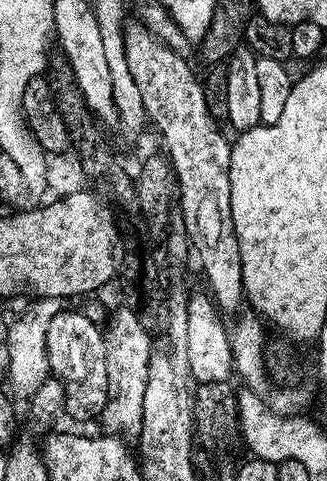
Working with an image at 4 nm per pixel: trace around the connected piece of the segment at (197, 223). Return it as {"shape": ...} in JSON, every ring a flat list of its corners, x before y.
{"shape":[[127,23,126,57,128,70,132,70,132,78,136,78,136,87,140,90,140,98,144,98,144,110,147,121,158,127,162,140,166,143,165,155,170,161,178,177,178,202,180,215,186,227,186,236,190,240,193,255,198,255,202,263,202,272,210,286,209,293,218,311,223,314,238,312,244,308,244,266,240,262,240,242,232,222,232,194,230,193,230,145,229,139,222,137,214,116,210,113,210,104,206,101,206,92,200,81,194,77,190,64,178,52,173,52,166,44,161,44,159,37,146,27,145,23]]}

